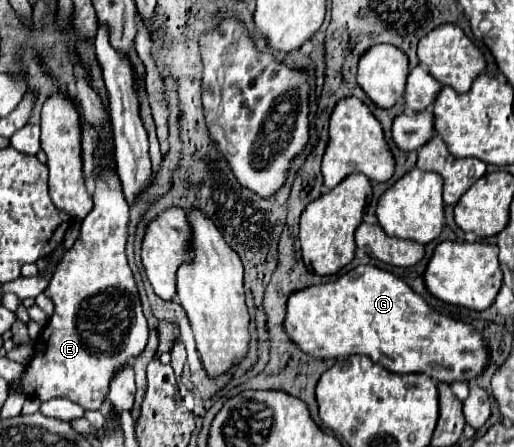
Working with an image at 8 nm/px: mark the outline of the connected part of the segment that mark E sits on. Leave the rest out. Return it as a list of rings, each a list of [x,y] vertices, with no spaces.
[[[103,138],[97,146],[101,174],[95,178],[93,188],[95,206],[83,218],[79,238],[65,252],[45,288],[45,294],[55,304],[55,312],[35,340],[35,356],[21,376],[21,386],[27,396],[39,400],[67,398],[85,410],[101,408],[111,374],[123,362],[133,362],[145,348],[149,336],[137,286],[125,256],[129,206],[123,196],[113,148]]]

